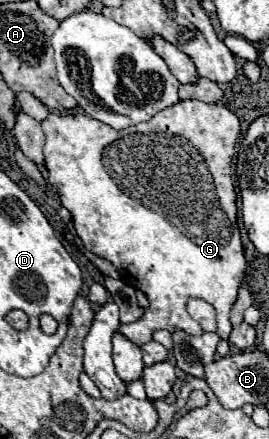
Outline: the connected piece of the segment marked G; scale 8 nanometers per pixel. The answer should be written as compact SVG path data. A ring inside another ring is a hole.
M181 100L157 112L151 120L123 130L113 130L83 112L53 112L41 126L47 138L47 180L57 188L61 204L71 212L75 232L85 250L109 260L119 270L121 280L149 298L149 308L145 308L143 316L133 324L121 326L119 332L137 346L151 342L155 330L183 330L191 336L199 336L203 330L197 326L197 320L187 314L187 300L201 298L215 306L217 334L227 340L231 332L229 310L237 298L247 268L237 228L235 188L231 178L231 160L241 136L239 118L219 104Z

